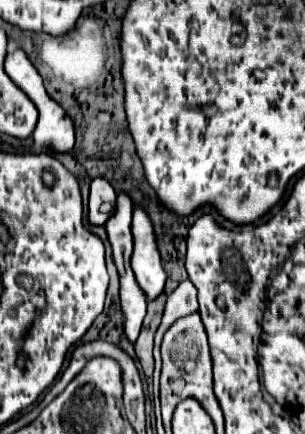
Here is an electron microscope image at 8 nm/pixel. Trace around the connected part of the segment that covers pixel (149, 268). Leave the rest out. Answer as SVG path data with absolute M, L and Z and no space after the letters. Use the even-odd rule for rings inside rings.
M133 209L133 241L135 251L131 257L131 267L139 287L149 299L155 299L165 287L165 269L161 263L159 247L155 241L155 231L151 229L151 219L143 209Z

